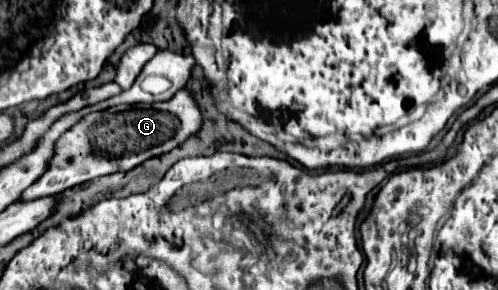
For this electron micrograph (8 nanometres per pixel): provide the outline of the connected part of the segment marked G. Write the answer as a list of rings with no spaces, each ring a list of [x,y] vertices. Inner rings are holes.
[[[179,90],[171,100],[157,104],[137,104],[123,112],[107,108],[89,112],[73,128],[59,136],[45,172],[21,194],[21,200],[37,200],[59,194],[93,178],[131,170],[153,156],[161,156],[179,146],[191,132],[201,128],[201,112],[187,90]]]

